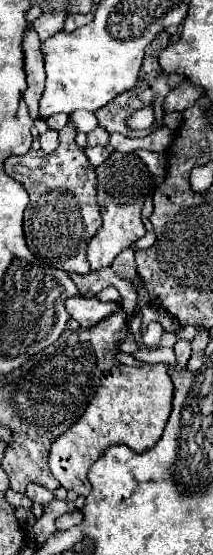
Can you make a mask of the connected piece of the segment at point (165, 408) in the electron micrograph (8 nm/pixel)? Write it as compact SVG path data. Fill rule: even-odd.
M166 363L140 367L116 365L112 371L100 377L100 387L96 389L96 395L88 403L88 409L80 421L52 441L48 457L50 473L64 489L76 491L78 495L88 495L90 485L86 481L86 471L106 447L124 443L134 451L146 451L160 439L172 411L172 395L174 385Z

